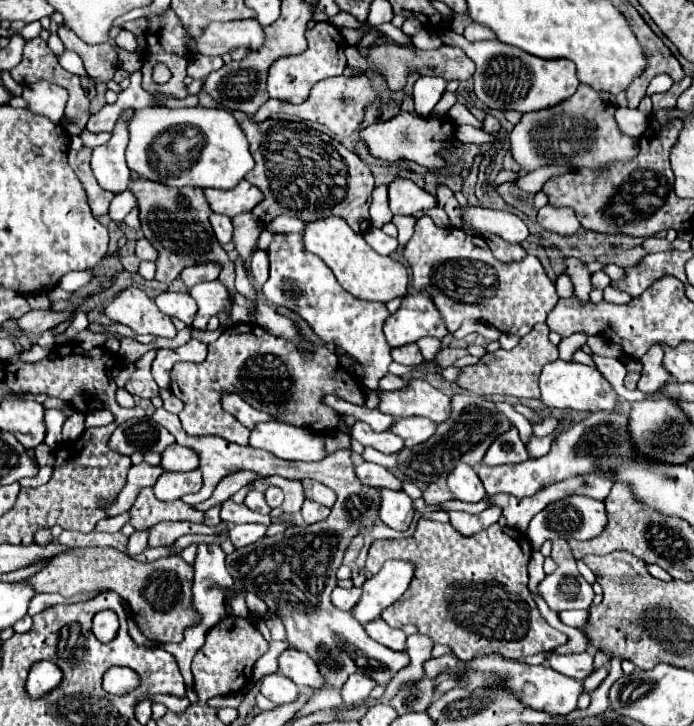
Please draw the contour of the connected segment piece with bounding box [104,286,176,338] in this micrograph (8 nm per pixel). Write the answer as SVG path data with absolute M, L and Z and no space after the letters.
M128 286L118 292L112 302L106 306L104 314L112 322L130 326L136 334L154 334L164 338L174 338L176 328L172 320L158 312L158 306L136 286Z

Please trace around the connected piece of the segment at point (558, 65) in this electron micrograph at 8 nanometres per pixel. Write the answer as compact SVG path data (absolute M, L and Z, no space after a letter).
M450 28L438 30L438 36L444 44L458 46L470 56L476 64L474 74L474 92L476 96L488 106L496 110L518 110L518 112L530 112L554 106L568 96L572 96L578 88L576 78L576 66L572 60L556 58L546 60L532 54L526 54L518 48L510 48L502 44L500 40L484 40L484 42L468 42L464 36L456 34Z

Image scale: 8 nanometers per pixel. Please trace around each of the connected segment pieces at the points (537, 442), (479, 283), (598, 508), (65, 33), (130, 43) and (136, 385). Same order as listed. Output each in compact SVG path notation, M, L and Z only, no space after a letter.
M532 434L532 436L530 436L530 440L528 440L528 444L526 444L526 448L528 448L528 454L530 454L530 456L534 456L534 458L538 458L538 456L546 454L546 452L550 450L550 444L552 444L552 440L554 440L554 434L550 434L550 436L544 436L544 438L538 438L536 434Z
M422 216L416 224L414 236L404 248L404 258L410 264L412 270L412 288L422 294L430 294L434 300L446 328L450 332L456 332L464 320L484 320L492 326L496 326L500 332L526 336L534 324L544 322L548 312L558 302L556 288L546 276L540 260L536 256L526 256L518 264L504 264L492 256L492 250L488 248L486 240L478 234L466 234L462 228L438 228L430 216Z
M572 494L572 496L566 496L558 502L552 502L548 504L542 512L538 512L530 526L528 526L528 540L532 544L534 550L540 550L540 546L546 542L546 540L556 540L558 536L562 536L564 540L570 540L570 538L576 538L576 540L590 540L594 536L598 536L598 532L602 532L606 524L606 510L604 510L604 502L598 502L590 496L582 496L582 494Z
M66 26L58 28L58 36L64 42L66 50L74 50L82 58L88 76L92 76L96 82L112 80L112 76L118 68L116 46L112 46L112 44L90 46L86 42L78 40L78 36L74 36L74 32L70 32Z
M120 28L120 34L116 36L116 44L118 44L122 50L134 52L134 50L136 50L136 36L134 36L130 30Z
M154 348L154 350L146 352L146 354L136 362L138 370L134 372L134 376L130 378L130 382L126 384L126 390L128 390L130 394L142 396L142 398L154 398L158 396L160 388L158 388L158 384L154 382L152 374L150 374L150 366L152 366L152 360L156 358L156 352L158 352L158 350Z

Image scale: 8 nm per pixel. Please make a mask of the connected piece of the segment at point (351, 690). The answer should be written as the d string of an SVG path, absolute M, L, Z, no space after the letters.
M350 676L350 680L340 690L344 706L354 706L364 702L374 686L376 686L374 680L368 680L366 676Z

